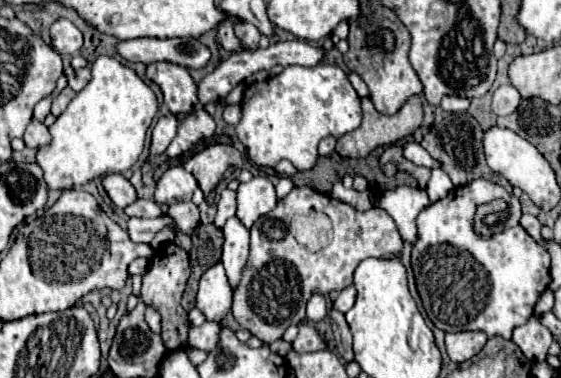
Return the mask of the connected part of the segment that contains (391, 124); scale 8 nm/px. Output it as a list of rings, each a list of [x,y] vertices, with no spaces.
[[[362,97],[362,123],[358,129],[342,135],[338,139],[338,145],[336,145],[336,151],[342,155],[342,157],[366,157],[368,153],[372,153],[372,149],[380,147],[380,145],[390,145],[390,143],[396,143],[404,137],[408,137],[410,133],[414,133],[420,125],[422,125],[422,103],[420,103],[420,97],[410,97],[402,109],[394,115],[384,115],[384,113],[378,113],[376,107],[372,105],[370,97]]]

